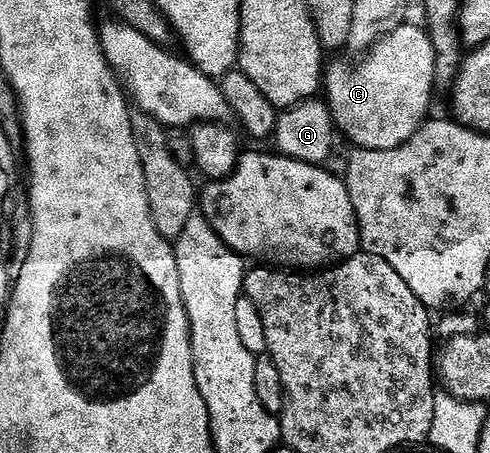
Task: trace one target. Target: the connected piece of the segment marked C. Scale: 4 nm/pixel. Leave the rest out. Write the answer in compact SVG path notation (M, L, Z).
M402 25L391 28L361 58L362 61L353 69L350 65L338 61L324 73L324 100L330 107L337 132L351 141L351 146L372 151L388 151L400 147L418 126L427 120L426 112L430 109L430 96L435 96L434 88L434 48L430 35L425 28L414 25Z

